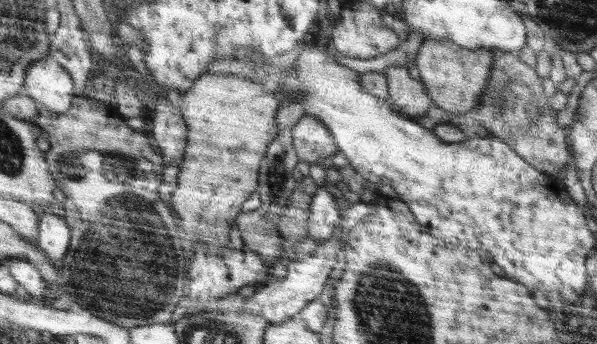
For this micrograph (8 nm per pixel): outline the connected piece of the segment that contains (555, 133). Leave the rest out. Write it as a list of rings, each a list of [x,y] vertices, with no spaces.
[[[500,49],[490,50],[496,54],[496,70],[491,70],[491,80],[489,80],[488,94],[480,103],[480,108],[474,112],[474,117],[479,118],[482,125],[491,132],[500,132],[498,136],[511,146],[532,166],[550,174],[559,175],[564,164],[570,161],[570,144],[567,138],[567,127],[556,123],[556,114],[565,109],[568,102],[568,95],[561,91],[556,91],[553,81],[550,78],[540,78],[536,66],[531,68],[523,59],[518,57],[517,52],[506,52]]]

